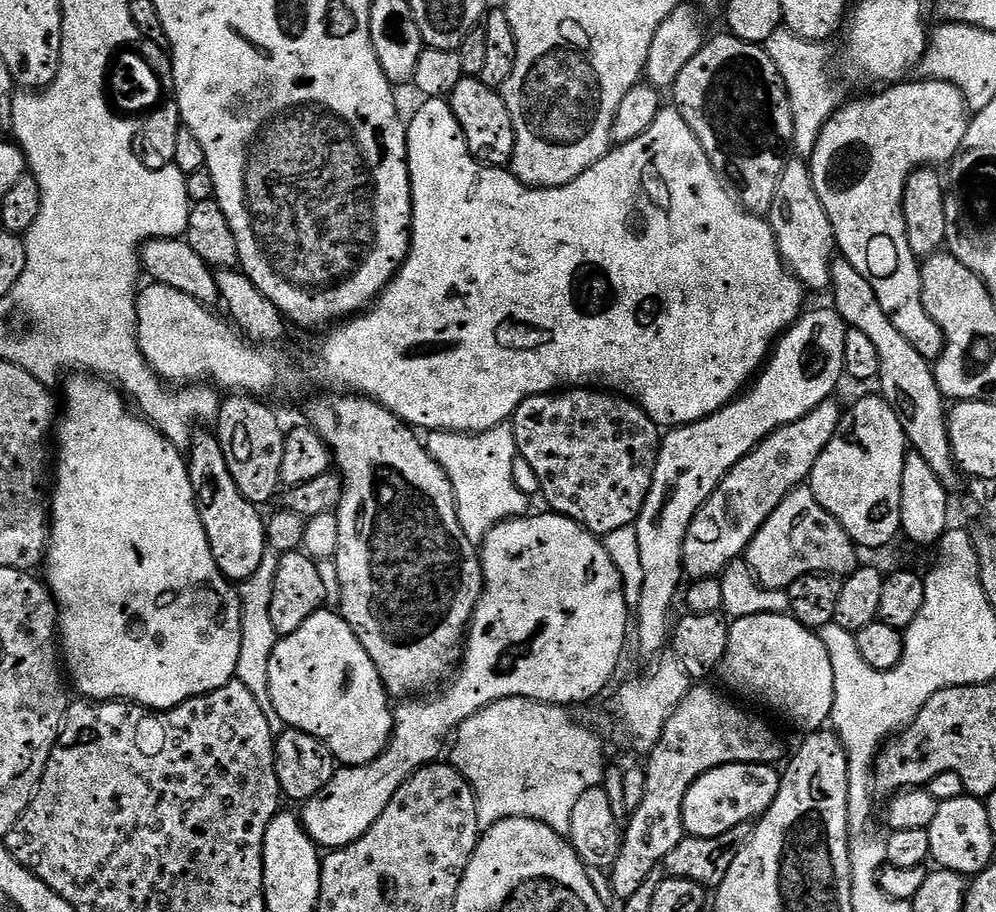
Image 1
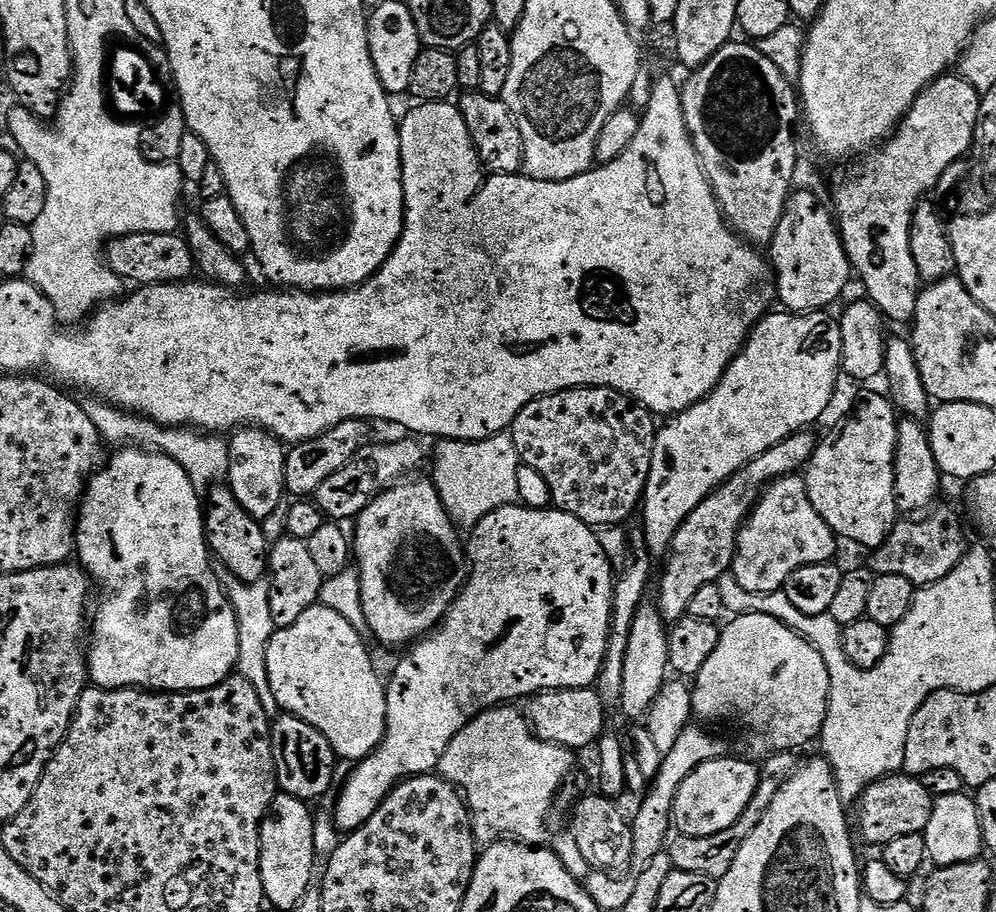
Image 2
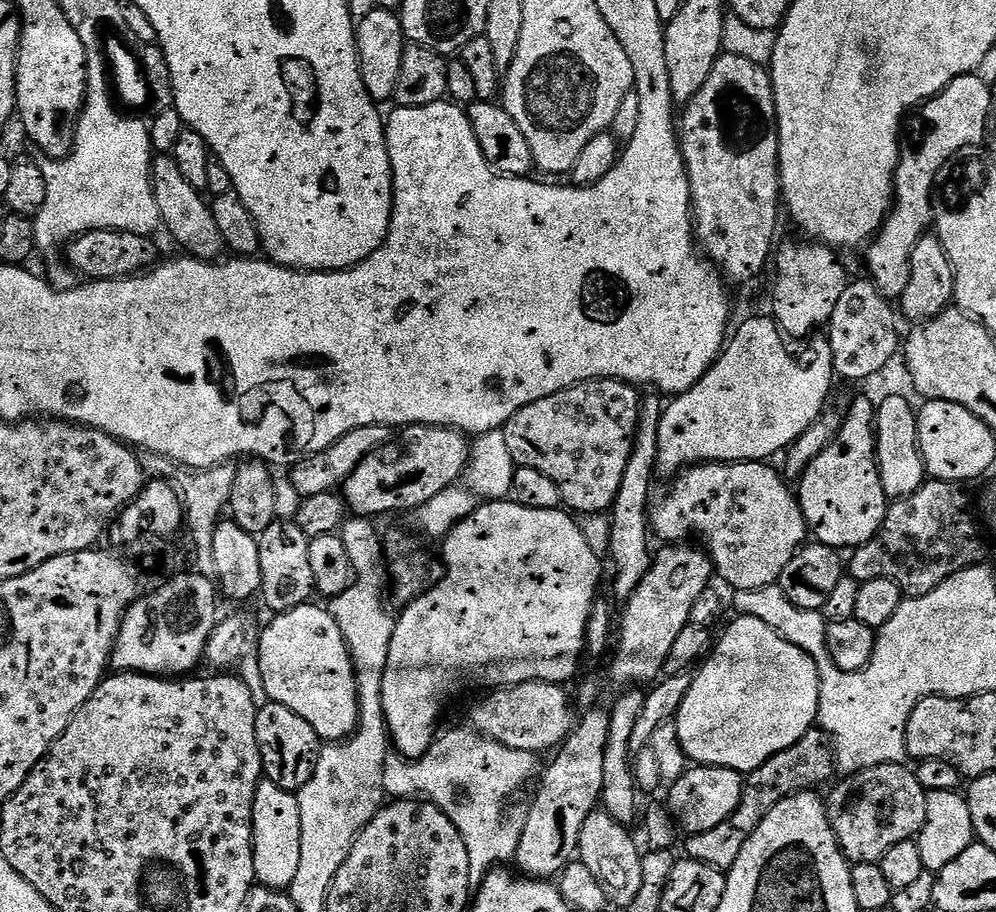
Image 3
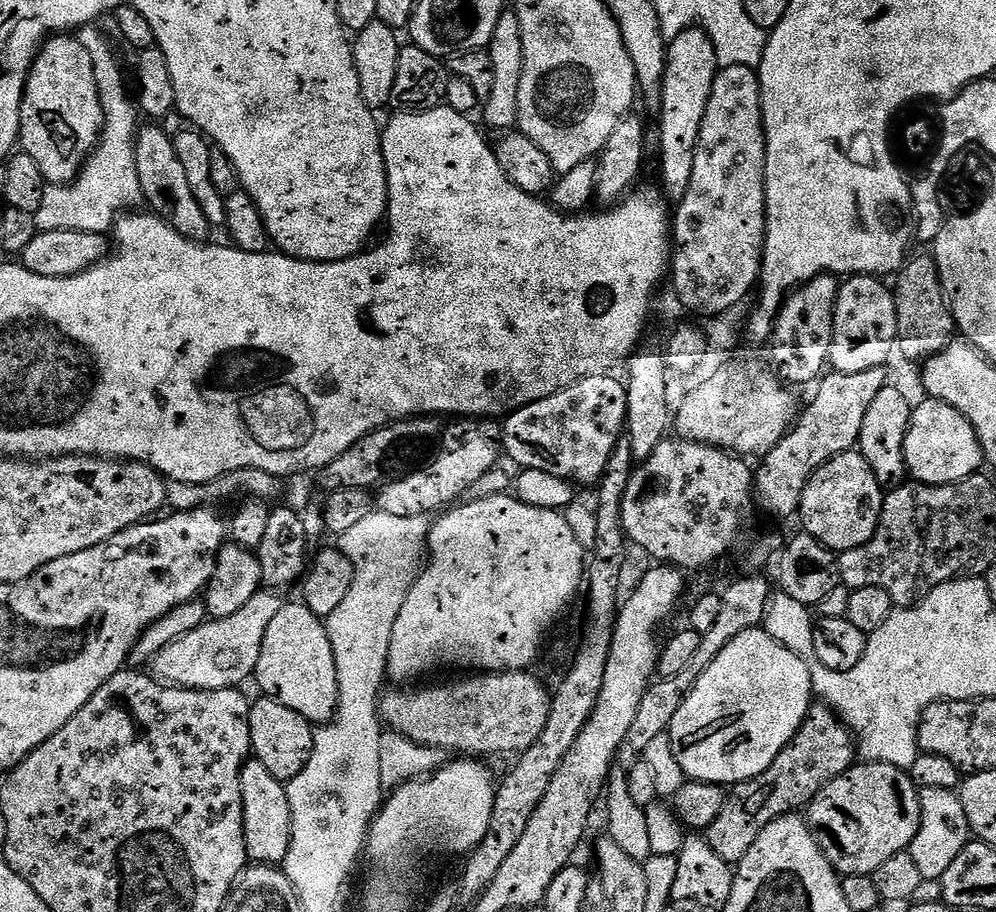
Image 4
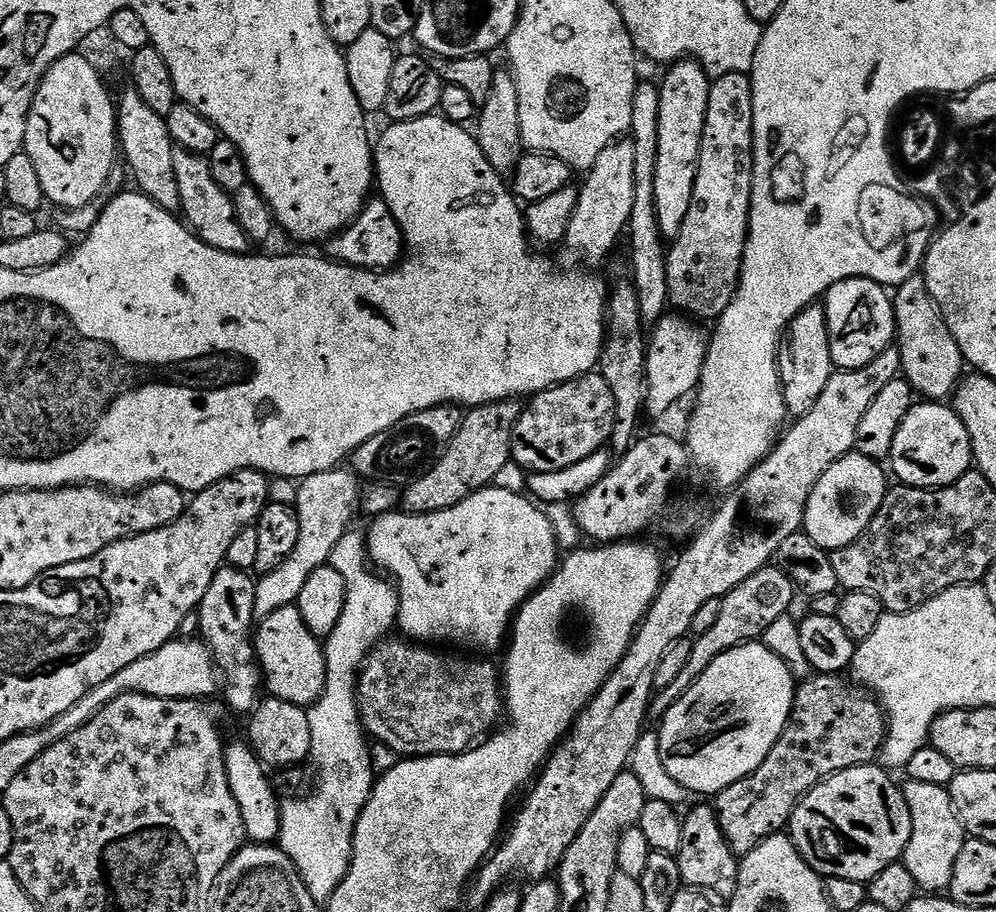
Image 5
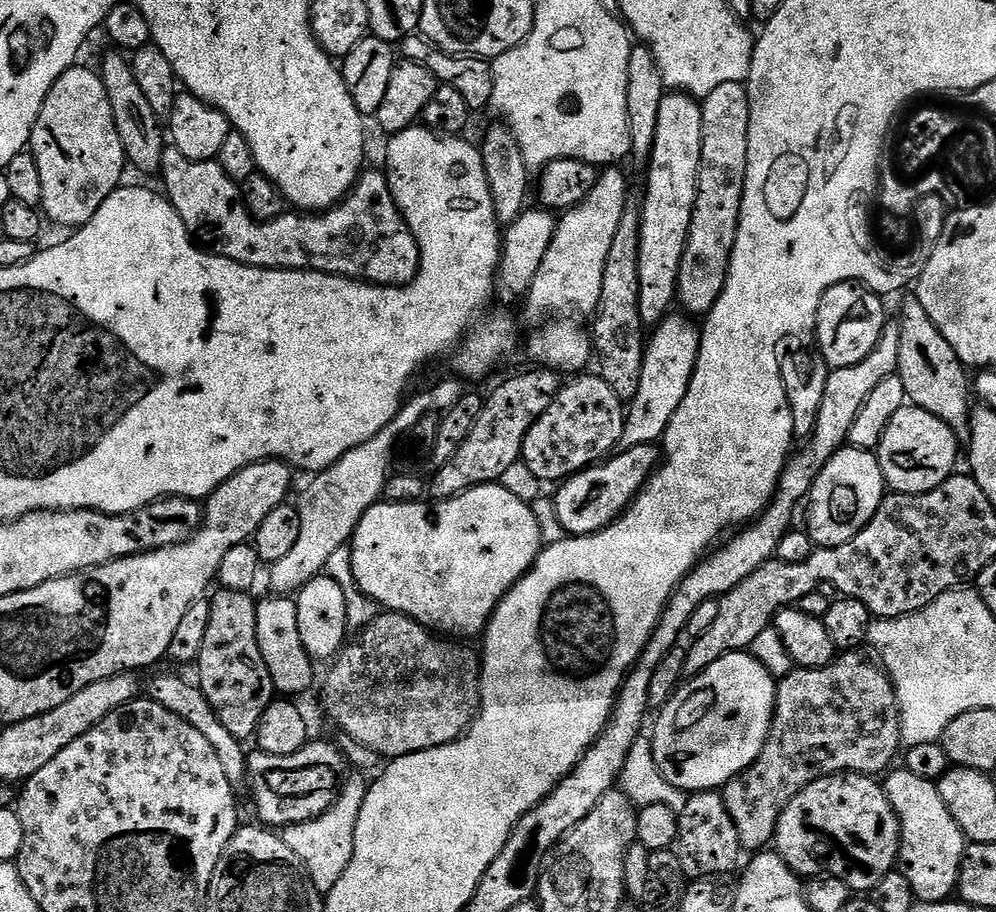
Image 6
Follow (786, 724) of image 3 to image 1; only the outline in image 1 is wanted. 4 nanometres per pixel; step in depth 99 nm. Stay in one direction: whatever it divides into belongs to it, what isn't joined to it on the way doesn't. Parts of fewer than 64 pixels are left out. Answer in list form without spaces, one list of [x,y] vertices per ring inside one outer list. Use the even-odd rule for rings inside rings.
[[[763,612],[741,620],[733,619],[726,654],[718,672],[724,675],[733,693],[745,692],[769,704],[778,715],[804,728],[805,733],[823,729],[831,721],[834,666],[830,666],[830,654],[819,635],[799,624],[791,614]]]

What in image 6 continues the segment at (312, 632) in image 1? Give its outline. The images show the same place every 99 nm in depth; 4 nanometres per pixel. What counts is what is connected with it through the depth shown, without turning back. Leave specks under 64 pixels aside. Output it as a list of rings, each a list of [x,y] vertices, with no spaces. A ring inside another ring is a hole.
[[[272,594],[269,597],[269,600],[261,599],[256,605],[258,646],[262,650],[266,670],[270,670],[270,678],[277,693],[288,698],[296,698],[299,692],[306,691],[312,684],[314,661],[309,656],[306,646],[302,646],[302,634],[298,634],[298,610],[295,599],[284,594]]]

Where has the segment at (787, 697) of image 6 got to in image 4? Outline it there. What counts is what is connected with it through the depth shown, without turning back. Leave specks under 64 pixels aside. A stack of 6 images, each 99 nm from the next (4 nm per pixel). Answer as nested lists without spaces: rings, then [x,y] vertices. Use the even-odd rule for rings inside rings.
[[[813,703],[798,734],[794,734],[794,738],[782,749],[778,758],[774,758],[774,762],[770,762],[770,766],[766,770],[762,770],[762,774],[741,784],[731,785],[730,794],[725,795],[724,805],[718,818],[714,818],[714,822],[710,822],[710,826],[706,830],[706,839],[710,850],[714,850],[714,854],[718,854],[718,858],[722,858],[727,864],[739,865],[740,860],[746,858],[746,854],[750,854],[750,846],[754,846],[754,842],[758,842],[758,834],[762,834],[762,830],[766,830],[766,826],[770,826],[770,822],[807,809],[808,805],[812,803],[812,799],[831,780],[838,778],[846,769],[853,767],[857,760],[858,745],[849,728],[844,725],[844,721],[827,704]]]

